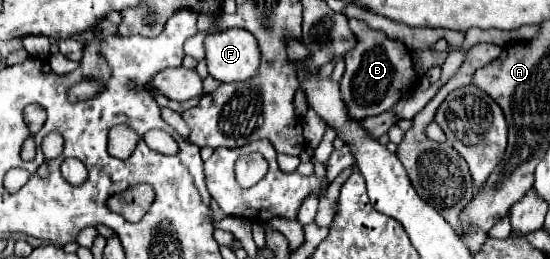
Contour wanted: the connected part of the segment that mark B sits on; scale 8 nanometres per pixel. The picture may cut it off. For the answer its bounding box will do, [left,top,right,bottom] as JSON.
[340,19,420,121]

